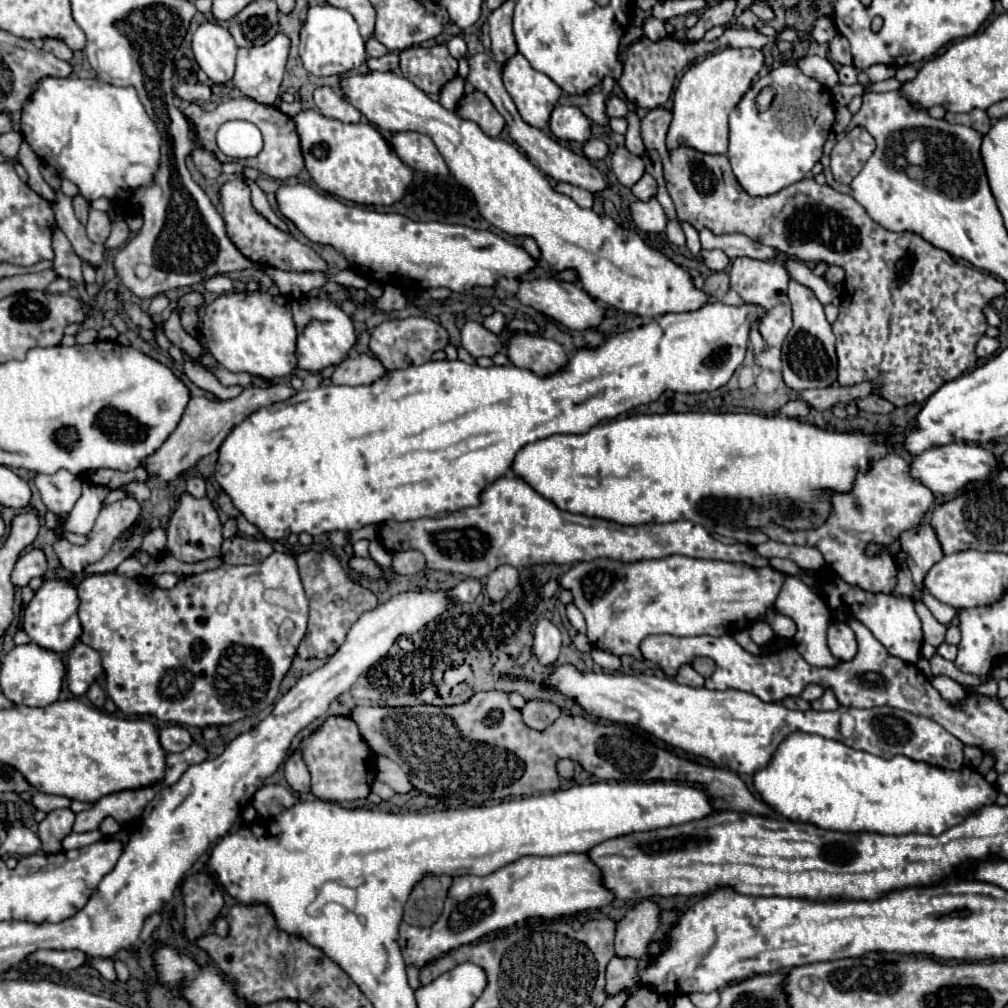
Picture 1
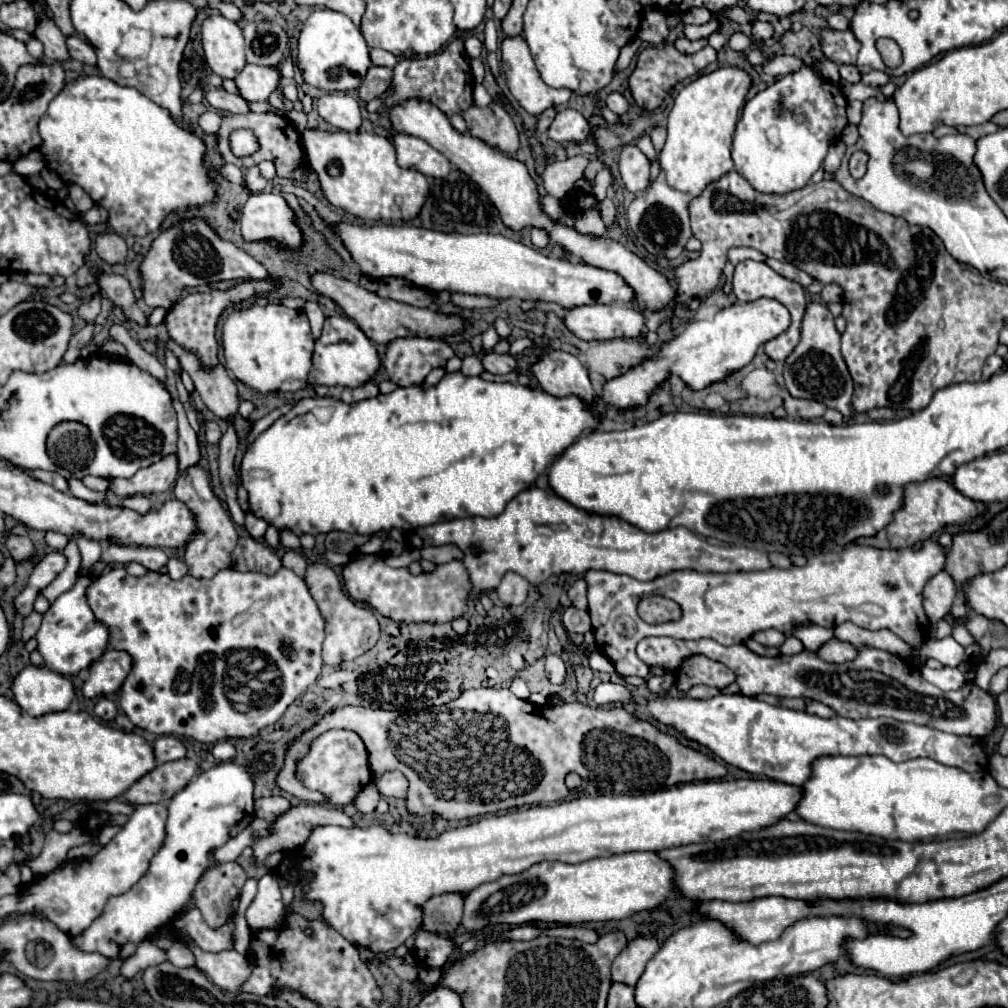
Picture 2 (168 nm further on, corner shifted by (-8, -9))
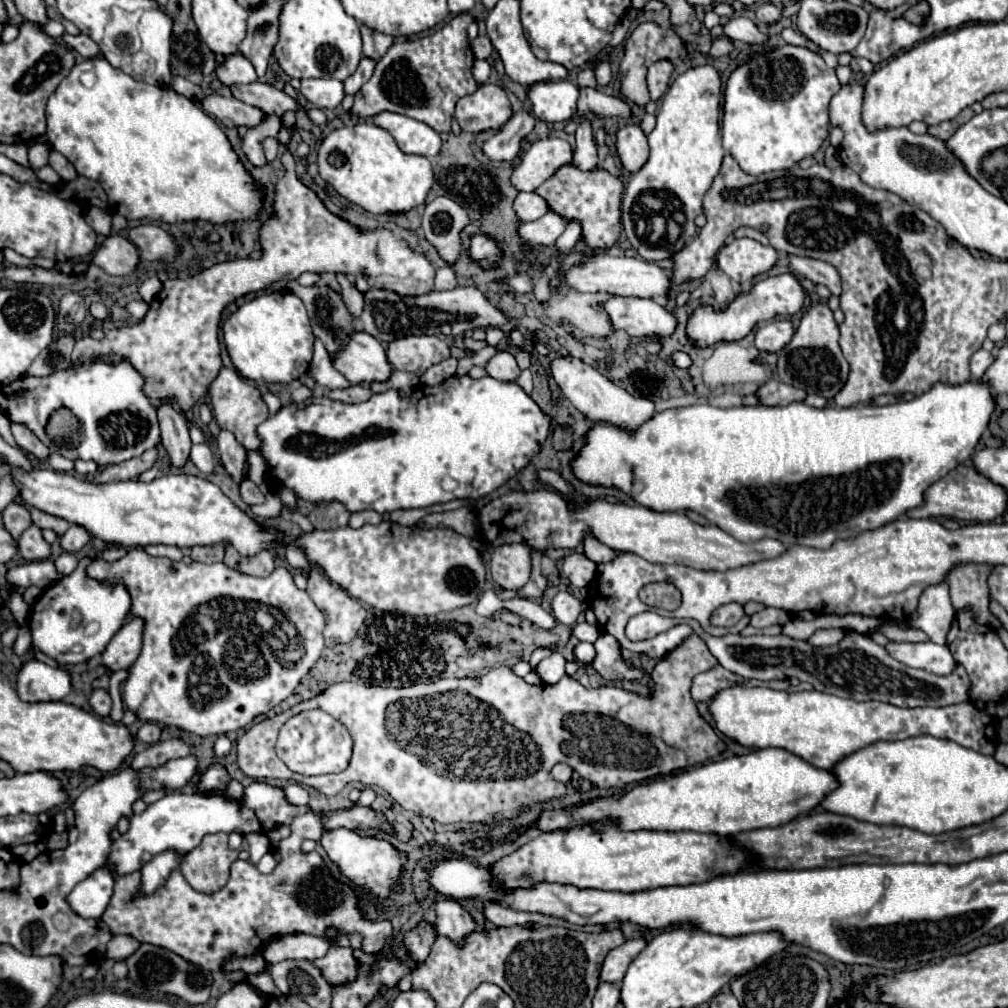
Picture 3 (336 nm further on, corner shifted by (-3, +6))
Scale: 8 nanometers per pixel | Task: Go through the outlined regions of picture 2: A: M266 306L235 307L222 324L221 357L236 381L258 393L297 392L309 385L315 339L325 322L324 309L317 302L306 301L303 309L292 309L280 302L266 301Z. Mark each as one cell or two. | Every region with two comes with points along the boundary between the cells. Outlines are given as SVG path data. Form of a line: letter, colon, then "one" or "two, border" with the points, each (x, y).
A: two, border (303, 309), (308, 318), (311, 334), (315, 338)

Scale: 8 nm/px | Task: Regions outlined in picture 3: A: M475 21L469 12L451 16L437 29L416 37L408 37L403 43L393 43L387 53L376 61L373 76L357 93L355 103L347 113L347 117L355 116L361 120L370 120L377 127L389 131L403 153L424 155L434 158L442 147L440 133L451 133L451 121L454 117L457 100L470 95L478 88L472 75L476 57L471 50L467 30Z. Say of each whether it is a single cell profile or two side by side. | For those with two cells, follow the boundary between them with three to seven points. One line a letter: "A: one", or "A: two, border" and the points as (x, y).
A: two, border (369, 119), (378, 112), (390, 110), (426, 122), (439, 133)

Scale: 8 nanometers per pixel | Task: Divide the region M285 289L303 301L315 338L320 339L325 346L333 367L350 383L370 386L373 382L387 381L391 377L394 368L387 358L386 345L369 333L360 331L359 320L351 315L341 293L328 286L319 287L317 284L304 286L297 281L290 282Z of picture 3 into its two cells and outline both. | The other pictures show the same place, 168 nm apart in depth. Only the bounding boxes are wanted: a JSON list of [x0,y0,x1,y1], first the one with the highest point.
[[285,281,360,360],[332,330,394,385]]

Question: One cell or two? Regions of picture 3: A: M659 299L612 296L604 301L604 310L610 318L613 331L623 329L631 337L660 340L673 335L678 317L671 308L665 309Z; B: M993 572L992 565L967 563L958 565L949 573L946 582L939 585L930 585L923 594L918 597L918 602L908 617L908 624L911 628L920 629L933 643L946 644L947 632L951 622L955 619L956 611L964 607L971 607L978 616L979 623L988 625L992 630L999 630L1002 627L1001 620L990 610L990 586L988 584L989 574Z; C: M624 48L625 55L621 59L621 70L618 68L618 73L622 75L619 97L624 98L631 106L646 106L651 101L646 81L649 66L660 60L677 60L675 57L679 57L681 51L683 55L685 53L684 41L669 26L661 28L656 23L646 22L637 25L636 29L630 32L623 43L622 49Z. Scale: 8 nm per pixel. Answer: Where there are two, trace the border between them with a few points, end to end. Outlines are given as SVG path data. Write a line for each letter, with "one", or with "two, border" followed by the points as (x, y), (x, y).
A: one
B: two, border (946, 582), (950, 602), (956, 610)
C: one

